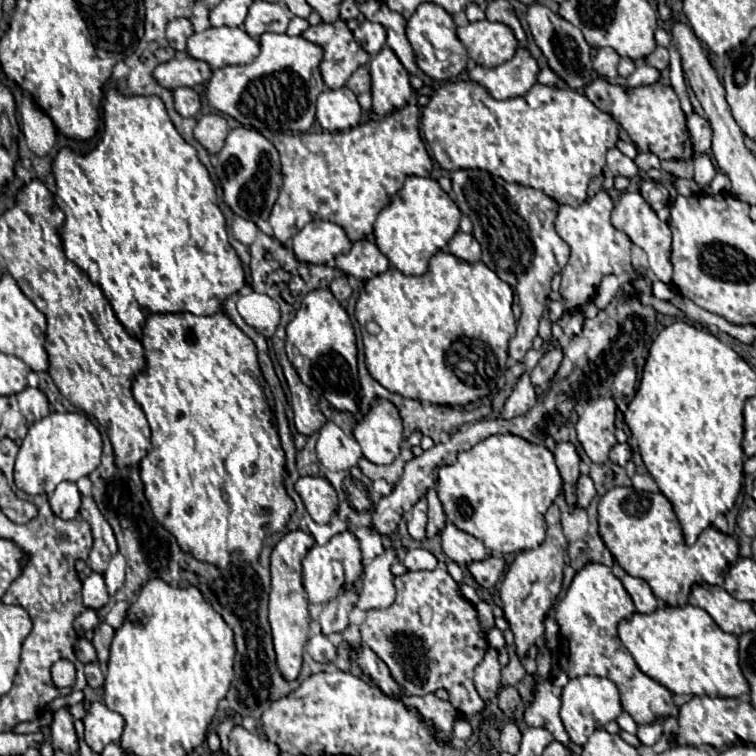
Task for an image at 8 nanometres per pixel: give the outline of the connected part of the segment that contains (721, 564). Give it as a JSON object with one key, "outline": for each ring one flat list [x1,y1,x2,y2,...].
{"outline":[[626,486,608,490,598,504,598,530,614,560,630,576,646,580,654,596,668,606,688,604,690,590,696,582,722,586,726,568,732,568,738,560,736,538,718,532,716,528,706,528,696,544,686,546,678,518,668,498,660,492,636,492]]}

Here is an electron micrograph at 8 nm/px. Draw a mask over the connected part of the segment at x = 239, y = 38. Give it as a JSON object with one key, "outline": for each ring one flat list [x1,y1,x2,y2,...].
{"outline":[[208,28,188,38,188,54,196,60,208,62,212,68,248,64,260,52,258,40,248,36,242,28]]}

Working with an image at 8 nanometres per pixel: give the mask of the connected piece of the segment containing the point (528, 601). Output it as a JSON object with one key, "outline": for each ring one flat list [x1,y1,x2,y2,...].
{"outline":[[552,504,552,508,548,508,546,524,548,524,546,540,536,550,520,552,516,556,516,560,510,564,510,568,502,580,502,586,500,586,504,618,508,620,510,630,514,634,516,654,520,660,524,660,526,652,536,644,538,638,544,636,544,618,562,588,562,570,564,570,562,554,566,552,566,538,560,528,560,510,556,504]]}

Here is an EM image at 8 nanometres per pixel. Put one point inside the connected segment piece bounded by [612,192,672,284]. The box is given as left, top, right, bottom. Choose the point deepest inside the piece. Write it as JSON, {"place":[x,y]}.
{"place":[632,215]}

